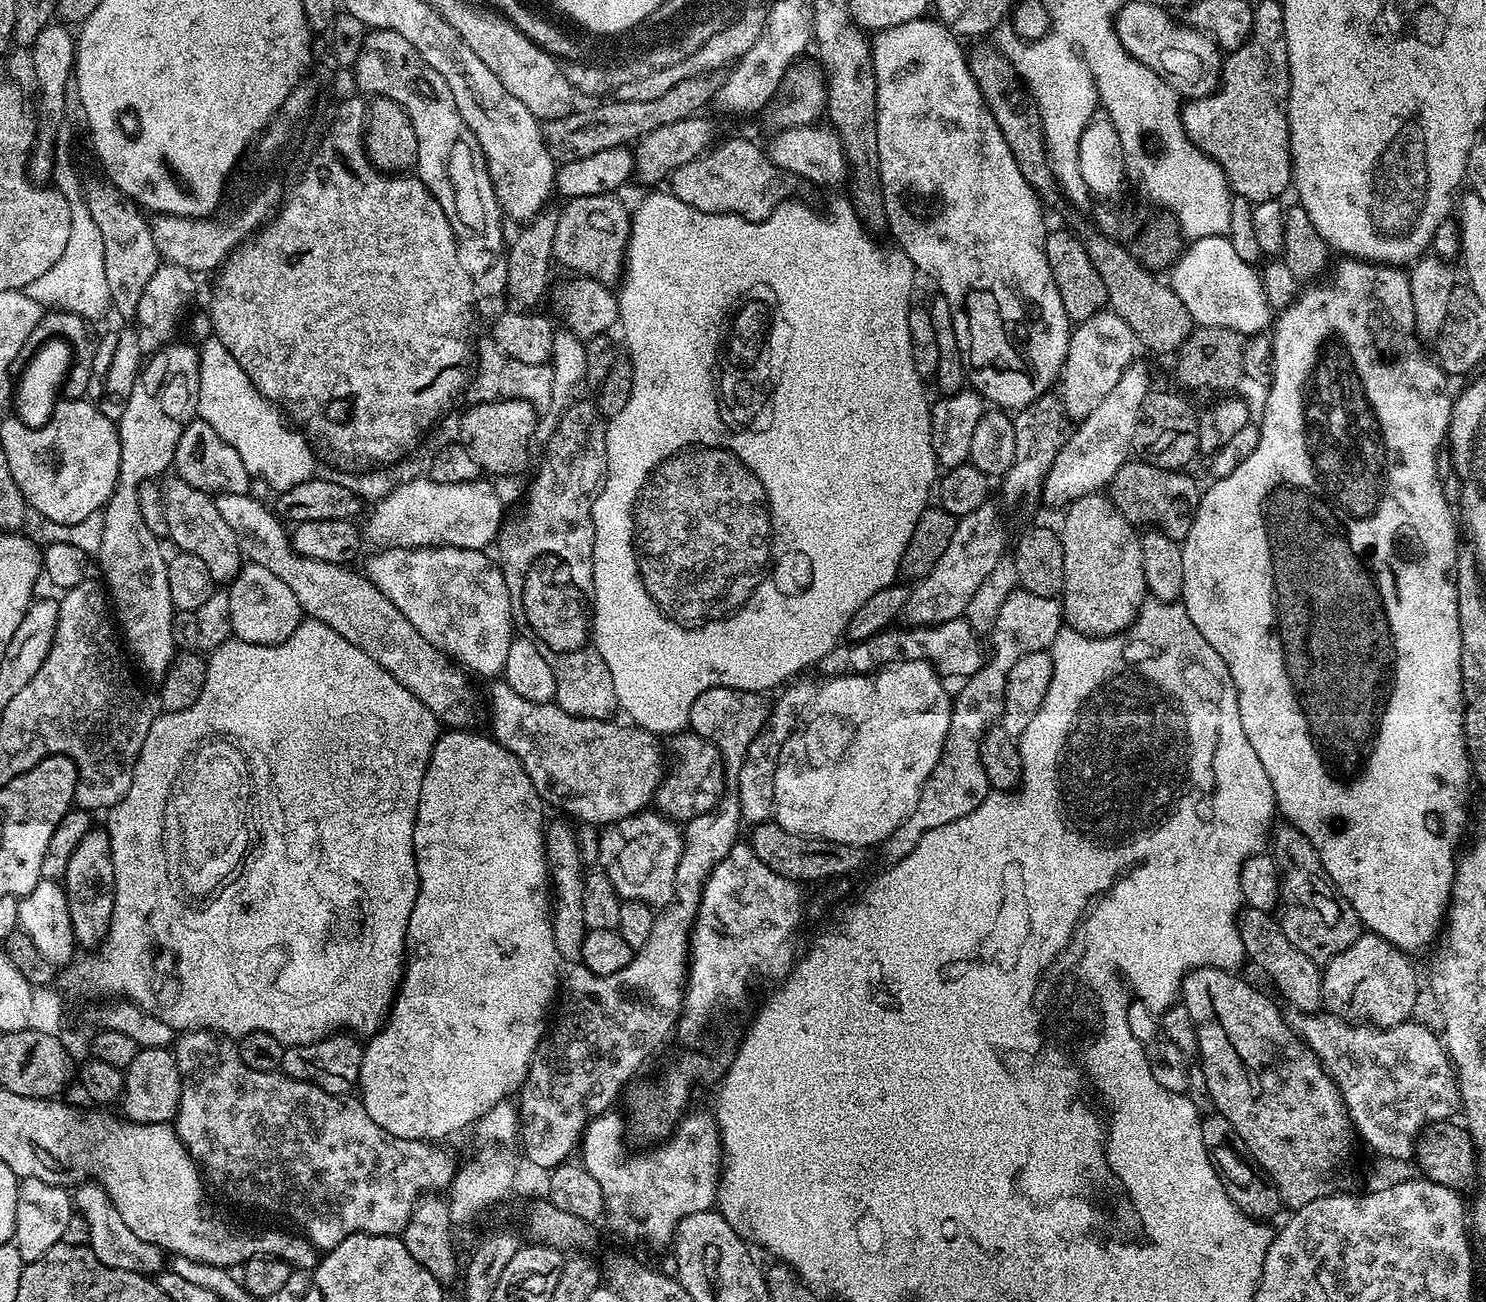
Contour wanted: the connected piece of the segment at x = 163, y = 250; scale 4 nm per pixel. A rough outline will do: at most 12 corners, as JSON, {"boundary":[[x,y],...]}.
{"boundary":[[261,187],[233,216],[157,215],[159,255],[215,273],[269,219],[279,187]]}

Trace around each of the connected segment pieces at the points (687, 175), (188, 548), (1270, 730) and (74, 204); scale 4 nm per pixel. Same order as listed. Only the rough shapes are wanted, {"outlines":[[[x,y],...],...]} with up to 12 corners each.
{"outlines":[[[748,140],[672,172],[697,212],[764,220],[797,177]],[[163,482],[167,539],[212,582],[242,567],[240,543],[209,493]],[[1407,271],[1275,317],[1182,612],[1369,933],[1468,812],[1450,383]],[[55,135],[51,183],[70,206],[62,258],[34,278],[28,296],[64,309],[76,272],[103,262],[102,234],[72,165],[72,136]]]}

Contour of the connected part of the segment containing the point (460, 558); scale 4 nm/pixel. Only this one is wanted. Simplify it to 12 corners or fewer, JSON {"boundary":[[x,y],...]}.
{"boundary":[[385,547],[368,579],[469,673],[503,673],[512,596],[487,551]]}

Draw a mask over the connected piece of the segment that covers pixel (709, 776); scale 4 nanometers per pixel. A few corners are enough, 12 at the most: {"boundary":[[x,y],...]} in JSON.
{"boundary":[[685,730],[671,737],[680,769],[654,804],[676,822],[706,814],[726,791],[714,745]]}

